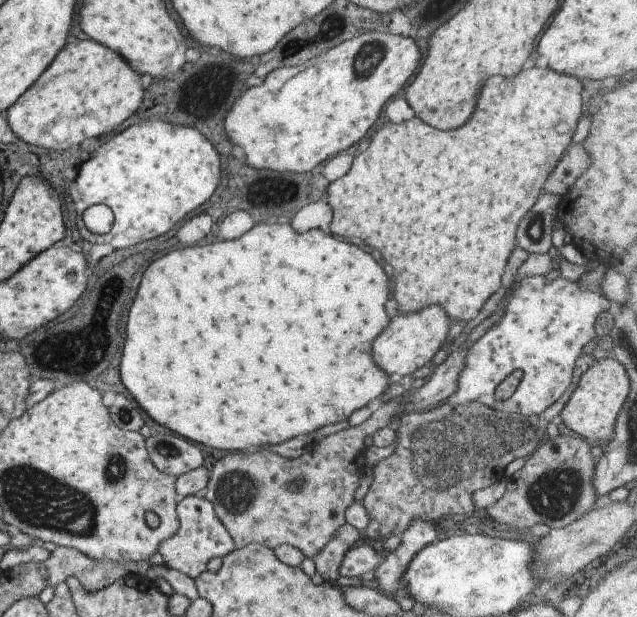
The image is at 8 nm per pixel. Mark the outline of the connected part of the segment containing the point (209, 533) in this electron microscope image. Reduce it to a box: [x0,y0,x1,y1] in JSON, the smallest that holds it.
[157,495,235,579]

